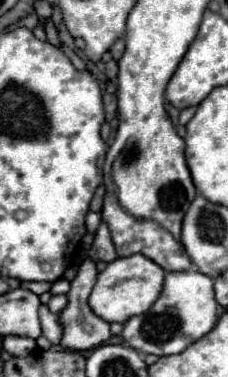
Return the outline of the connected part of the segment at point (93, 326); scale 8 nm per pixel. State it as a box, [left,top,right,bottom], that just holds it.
[61,258,111,352]

